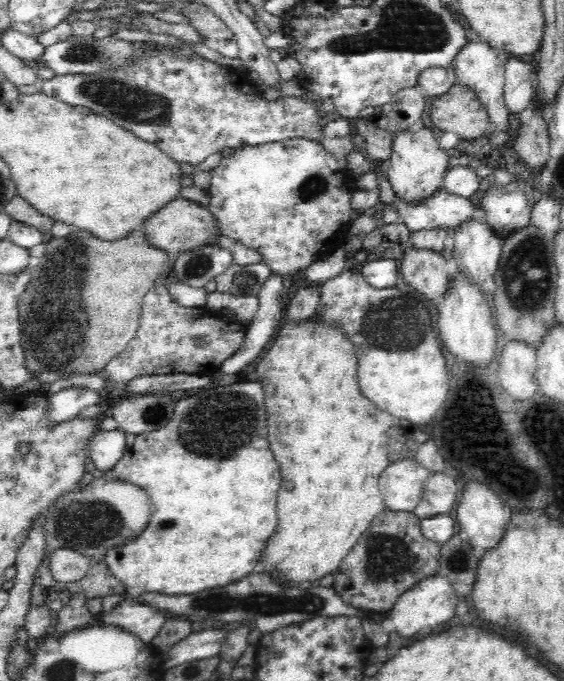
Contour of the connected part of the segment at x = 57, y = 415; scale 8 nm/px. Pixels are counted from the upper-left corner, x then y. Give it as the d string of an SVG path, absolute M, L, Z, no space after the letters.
M72 386L72 388L60 388L56 394L47 397L47 419L50 422L64 422L78 415L78 412L86 406L94 406L101 399L101 392L90 388Z

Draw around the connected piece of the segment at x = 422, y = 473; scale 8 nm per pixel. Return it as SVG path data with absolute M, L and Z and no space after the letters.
M400 459L379 476L379 489L385 508L394 512L412 512L418 506L423 484L430 471L416 459Z

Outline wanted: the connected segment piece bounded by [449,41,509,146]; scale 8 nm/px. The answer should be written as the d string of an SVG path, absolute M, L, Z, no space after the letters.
M484 41L468 42L464 44L450 67L457 76L457 83L471 89L478 97L478 101L486 108L490 117L489 124L492 130L492 146L502 146L508 140L508 107L504 106L503 87L504 65L498 61L496 54L488 43Z

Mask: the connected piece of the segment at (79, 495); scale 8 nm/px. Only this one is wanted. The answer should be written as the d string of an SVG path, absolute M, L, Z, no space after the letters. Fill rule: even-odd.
M106 476L84 488L73 488L70 493L62 493L47 510L44 516L44 536L46 541L45 557L35 576L35 584L53 590L68 590L72 594L83 594L86 598L103 598L109 595L123 595L126 588L113 575L106 561L105 552L118 544L125 545L146 528L152 512L152 502L148 494L138 485ZM56 548L69 548L89 558L90 568L80 582L62 584L57 582L49 569L48 556Z

